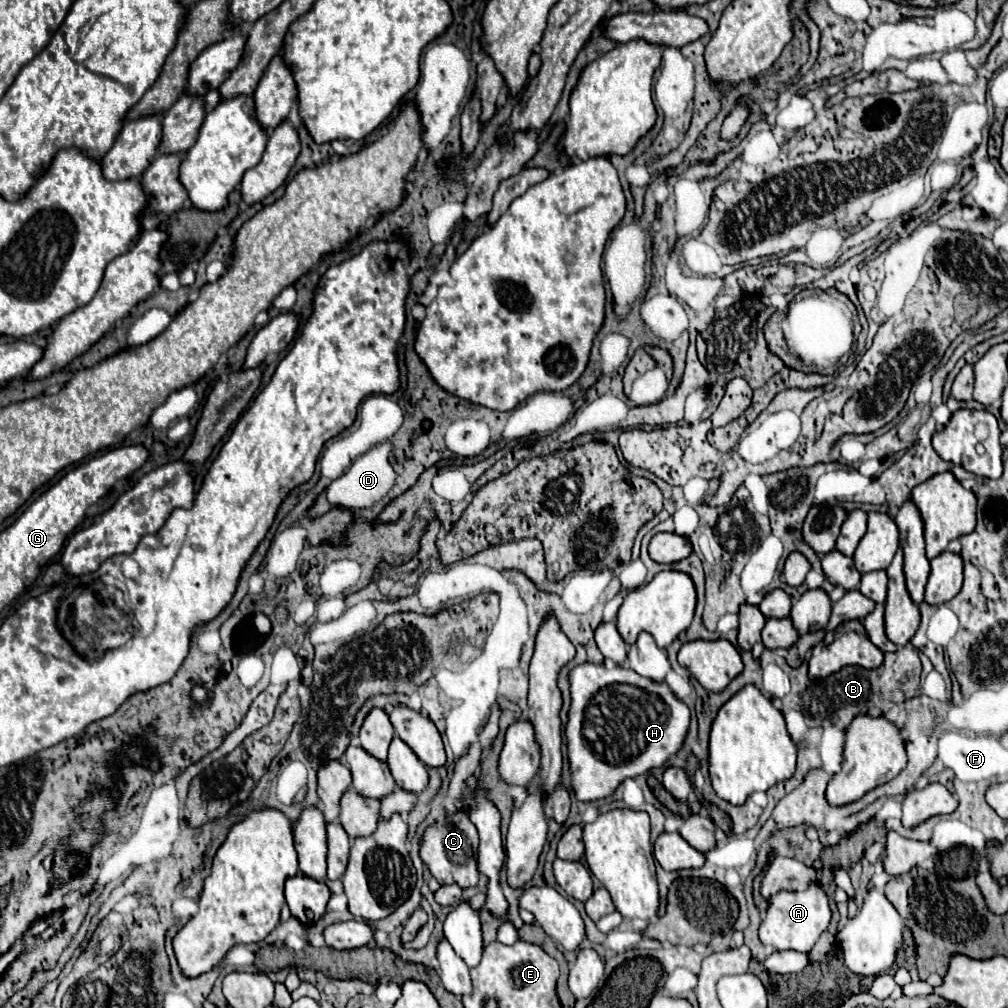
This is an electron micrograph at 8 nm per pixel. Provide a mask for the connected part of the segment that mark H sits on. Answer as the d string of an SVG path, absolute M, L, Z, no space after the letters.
M584 663L572 671L570 683L572 683L572 705L568 713L566 737L568 737L568 757L572 771L572 789L578 801L596 801L612 795L626 777L636 777L654 767L662 767L670 759L670 755L674 755L682 747L682 741L690 725L690 711L670 691L666 681L658 683L640 677L632 669L618 665L608 669L606 665Z

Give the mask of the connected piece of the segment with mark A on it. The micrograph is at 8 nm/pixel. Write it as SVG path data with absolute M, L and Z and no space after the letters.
M818 883L808 885L804 891L780 891L772 897L768 897L768 909L764 911L764 921L760 925L760 941L764 945L770 945L774 951L802 951L808 953L814 943L818 941L820 933L828 929L830 923L830 905L828 905L828 895Z

